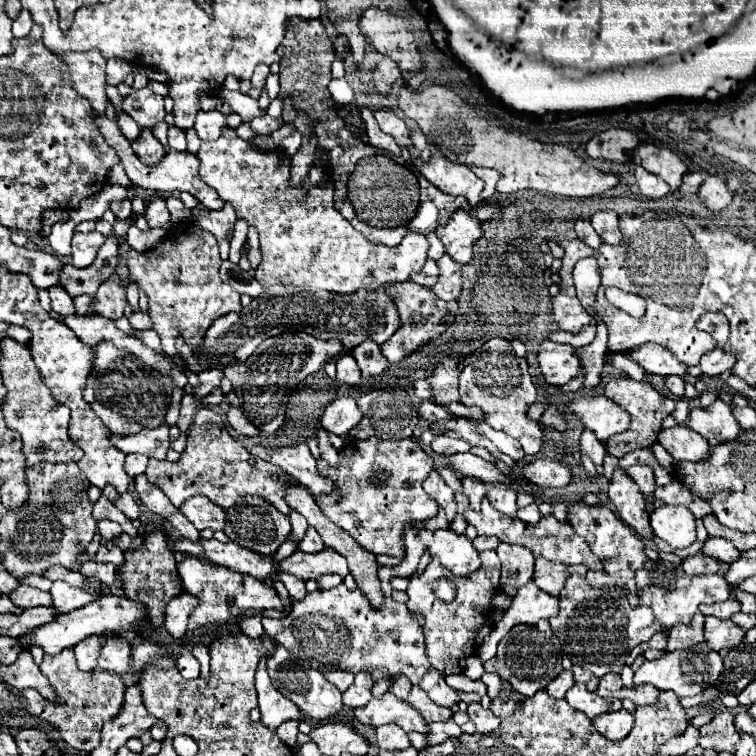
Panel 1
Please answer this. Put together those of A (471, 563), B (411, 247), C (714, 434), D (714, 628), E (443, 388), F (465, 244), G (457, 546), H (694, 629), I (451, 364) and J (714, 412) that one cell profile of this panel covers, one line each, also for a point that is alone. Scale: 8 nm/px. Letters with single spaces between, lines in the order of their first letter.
A G
B
C J
D
E I
F
H

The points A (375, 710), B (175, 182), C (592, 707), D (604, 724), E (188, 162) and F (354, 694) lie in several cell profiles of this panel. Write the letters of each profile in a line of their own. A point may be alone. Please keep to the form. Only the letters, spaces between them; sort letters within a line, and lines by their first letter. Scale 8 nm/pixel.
A
B E
C
D
F

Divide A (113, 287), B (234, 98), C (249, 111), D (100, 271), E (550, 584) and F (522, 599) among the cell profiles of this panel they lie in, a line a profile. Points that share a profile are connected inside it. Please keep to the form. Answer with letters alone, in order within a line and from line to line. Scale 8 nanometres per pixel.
A
B C
D
E
F

